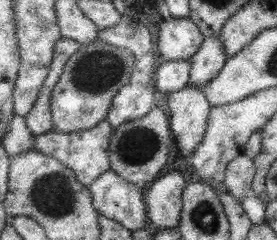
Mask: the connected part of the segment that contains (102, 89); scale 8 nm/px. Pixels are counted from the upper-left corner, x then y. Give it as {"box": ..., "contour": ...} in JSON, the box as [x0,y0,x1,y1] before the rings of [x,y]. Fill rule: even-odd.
{"box":[51,37,135,132],"contour":[[[100,37],[82,48],[71,57],[55,86],[51,109],[54,115],[54,129],[58,132],[94,128],[107,119],[114,97],[119,90],[130,83],[135,70],[135,57],[129,49],[119,49]]]}

